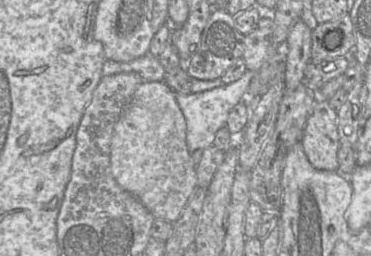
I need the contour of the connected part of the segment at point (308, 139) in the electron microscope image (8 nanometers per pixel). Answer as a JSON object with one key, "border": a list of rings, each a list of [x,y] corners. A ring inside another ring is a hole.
{"border":[[[318,98],[307,118],[303,135],[302,146],[311,165],[318,170],[338,171],[338,149],[340,146],[337,110],[334,109],[329,101]]]}

